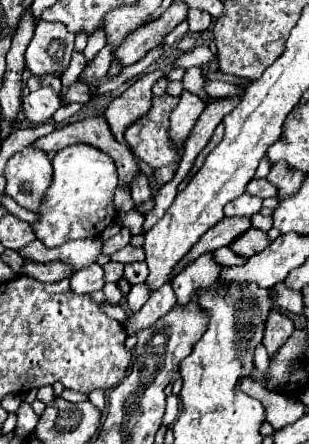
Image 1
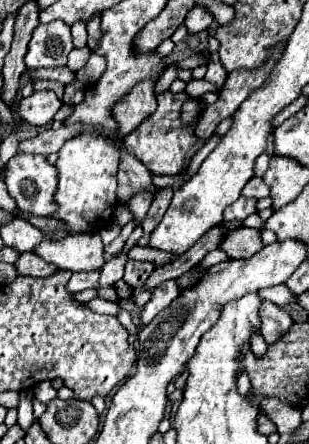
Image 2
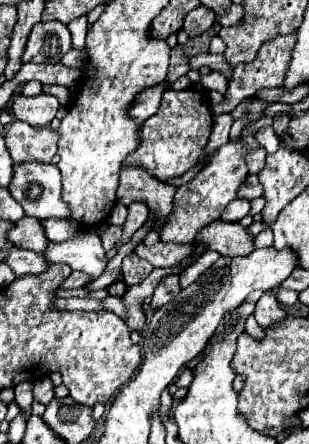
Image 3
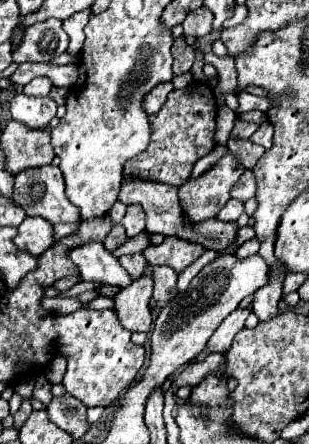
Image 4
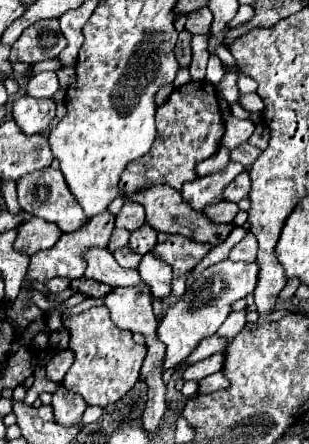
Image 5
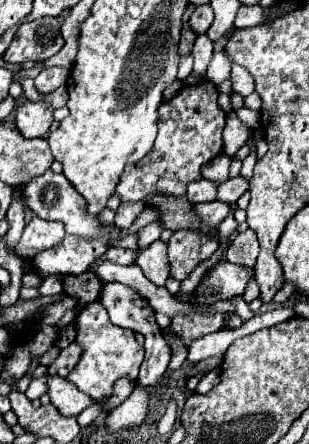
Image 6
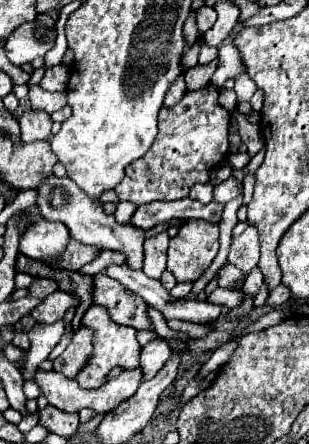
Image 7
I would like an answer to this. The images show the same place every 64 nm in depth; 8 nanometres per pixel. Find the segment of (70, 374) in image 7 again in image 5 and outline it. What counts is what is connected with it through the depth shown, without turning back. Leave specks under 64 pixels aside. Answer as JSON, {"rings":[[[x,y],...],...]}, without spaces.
{"rings":[[[60,350],[54,354],[54,358],[46,364],[46,372],[48,372],[48,378],[52,382],[62,382],[64,374],[68,372],[68,368],[72,366],[72,360],[74,360],[74,352],[72,350]]]}

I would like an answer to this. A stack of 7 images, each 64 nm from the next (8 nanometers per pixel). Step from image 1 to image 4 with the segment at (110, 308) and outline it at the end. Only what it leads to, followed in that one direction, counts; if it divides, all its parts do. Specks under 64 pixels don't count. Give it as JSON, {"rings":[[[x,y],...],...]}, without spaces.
{"rings":[[[42,298],[42,308],[52,314],[68,314],[82,308],[82,304],[76,298]]]}

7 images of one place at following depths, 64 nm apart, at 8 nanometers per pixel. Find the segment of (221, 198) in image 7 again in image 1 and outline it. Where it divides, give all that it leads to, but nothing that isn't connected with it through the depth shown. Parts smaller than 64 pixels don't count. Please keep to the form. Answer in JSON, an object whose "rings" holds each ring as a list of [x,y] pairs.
{"rings":[[[256,178],[248,182],[246,192],[248,192],[248,194],[252,194],[252,196],[260,196],[260,198],[276,196],[276,188],[274,188],[268,180],[256,180]]]}

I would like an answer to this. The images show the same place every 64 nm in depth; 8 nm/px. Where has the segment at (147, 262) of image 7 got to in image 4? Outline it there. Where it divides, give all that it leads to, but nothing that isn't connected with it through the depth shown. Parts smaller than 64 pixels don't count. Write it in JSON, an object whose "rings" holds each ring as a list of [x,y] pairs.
{"rings":[[[152,266],[144,270],[144,276],[154,278],[154,300],[160,304],[170,302],[176,296],[176,278],[178,274],[168,266]]]}

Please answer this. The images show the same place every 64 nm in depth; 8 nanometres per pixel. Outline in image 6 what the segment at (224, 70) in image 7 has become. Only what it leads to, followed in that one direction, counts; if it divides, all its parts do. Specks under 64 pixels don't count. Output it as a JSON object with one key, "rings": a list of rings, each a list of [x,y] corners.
{"rings":[[[220,50],[220,52],[214,54],[214,58],[208,66],[206,78],[218,86],[218,84],[222,84],[224,80],[230,78],[230,72],[232,72],[232,58],[228,56],[226,50]]]}

